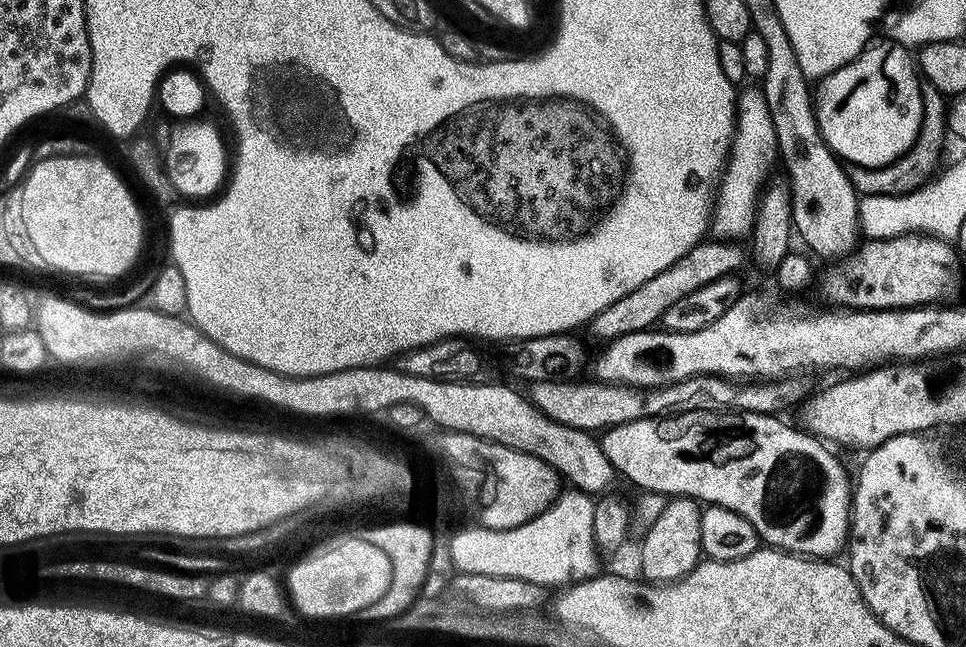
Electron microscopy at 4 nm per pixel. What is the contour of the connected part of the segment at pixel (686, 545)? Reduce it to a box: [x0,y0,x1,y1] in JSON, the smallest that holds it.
[639,496,702,582]

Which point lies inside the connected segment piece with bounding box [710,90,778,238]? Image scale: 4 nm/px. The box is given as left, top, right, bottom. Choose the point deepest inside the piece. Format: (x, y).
(754, 148)

